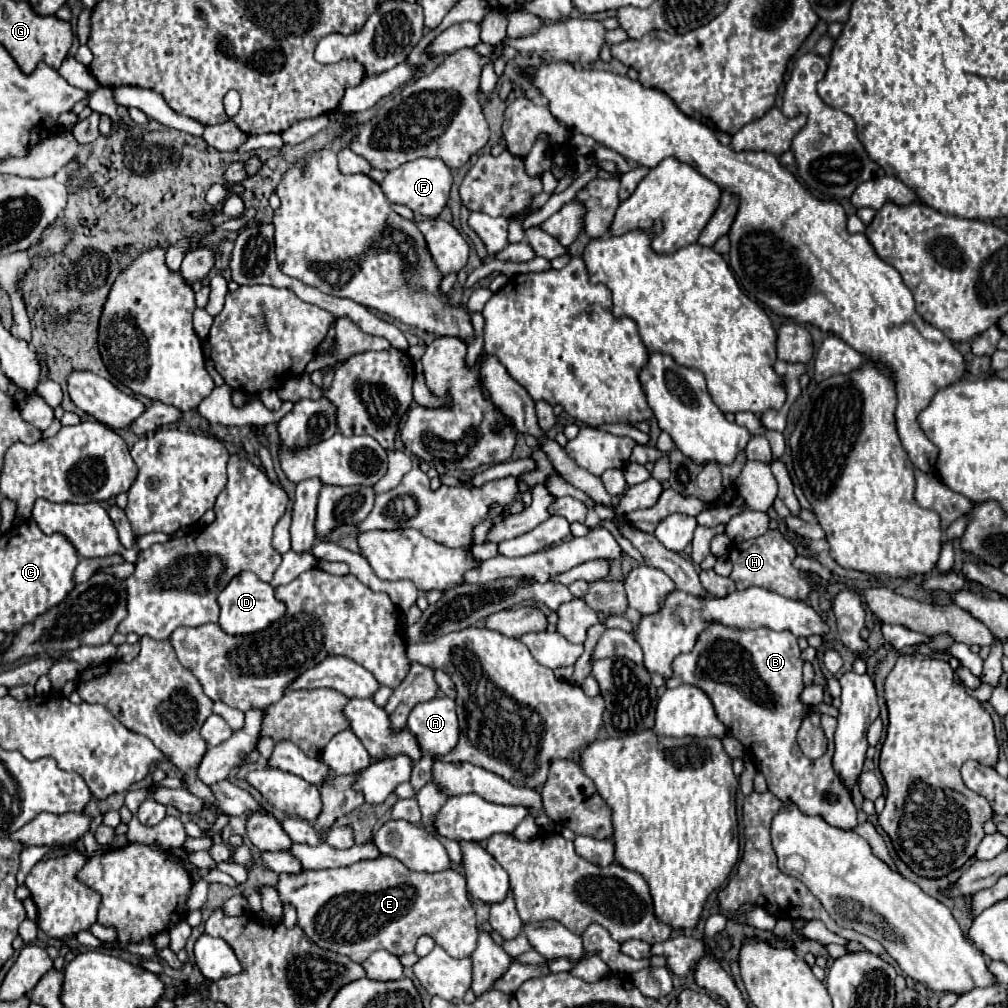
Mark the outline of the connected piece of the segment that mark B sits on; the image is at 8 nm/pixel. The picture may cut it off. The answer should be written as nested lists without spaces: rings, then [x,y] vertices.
[[[711,623],[711,627],[699,635],[693,651],[675,659],[673,677],[667,679],[665,685],[677,687],[689,683],[709,695],[727,733],[739,739],[747,749],[755,747],[749,755],[759,763],[759,771],[767,779],[773,795],[781,801],[795,803],[805,815],[819,815],[833,827],[851,829],[857,825],[857,809],[847,785],[831,765],[837,721],[833,717],[823,719],[829,739],[827,757],[811,761],[797,745],[797,731],[801,721],[809,715],[809,705],[801,701],[803,663],[797,637],[791,635],[791,631],[735,631],[733,627],[723,627],[723,623]]]

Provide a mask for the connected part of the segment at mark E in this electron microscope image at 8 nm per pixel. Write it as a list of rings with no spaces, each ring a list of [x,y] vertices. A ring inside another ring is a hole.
[[[381,855],[377,859],[371,859],[371,861],[359,861],[351,867],[341,867],[341,869],[321,869],[321,871],[301,871],[297,875],[279,875],[279,883],[275,885],[277,891],[279,891],[279,897],[283,903],[291,903],[295,909],[297,909],[297,923],[301,925],[301,929],[305,931],[305,935],[315,941],[319,947],[323,949],[329,949],[329,951],[335,951],[335,953],[341,953],[341,955],[347,955],[351,957],[355,963],[363,963],[371,953],[379,951],[379,949],[385,949],[397,957],[405,955],[405,953],[413,953],[415,951],[415,943],[421,935],[429,935],[435,939],[437,945],[441,945],[451,957],[455,959],[463,959],[463,957],[469,957],[475,947],[477,947],[477,925],[475,925],[475,909],[469,901],[469,895],[467,895],[467,885],[465,885],[465,877],[453,869],[447,869],[447,871],[441,871],[441,873],[415,873],[415,871],[409,871],[401,861],[389,857],[389,855]]]

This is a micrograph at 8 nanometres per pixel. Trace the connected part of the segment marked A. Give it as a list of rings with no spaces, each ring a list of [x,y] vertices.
[[[435,697],[415,705],[407,719],[407,729],[415,735],[419,749],[429,755],[447,755],[459,739],[455,703],[449,697]]]

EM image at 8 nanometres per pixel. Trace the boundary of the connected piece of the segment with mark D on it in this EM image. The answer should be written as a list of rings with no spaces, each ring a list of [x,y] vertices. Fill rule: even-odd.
[[[241,571],[239,575],[235,575],[235,579],[231,579],[231,583],[227,583],[227,587],[219,593],[217,603],[221,609],[219,627],[227,635],[247,635],[247,633],[263,631],[265,627],[269,627],[273,621],[277,621],[285,613],[285,605],[275,599],[273,587],[261,581],[251,571]]]

